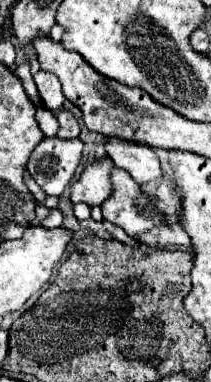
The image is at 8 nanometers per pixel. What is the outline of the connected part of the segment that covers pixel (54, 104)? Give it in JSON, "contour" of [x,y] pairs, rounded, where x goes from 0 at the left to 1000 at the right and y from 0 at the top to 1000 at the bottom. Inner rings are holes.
{"contour":[[[171,188],[161,194],[161,215],[171,215],[171,230],[180,230],[180,246],[209,267],[209,277],[246,293],[284,288],[294,272],[303,272],[303,246],[294,246],[294,230],[284,230],[284,215],[265,209],[265,199],[246,199],[237,188]]]}

